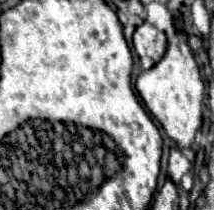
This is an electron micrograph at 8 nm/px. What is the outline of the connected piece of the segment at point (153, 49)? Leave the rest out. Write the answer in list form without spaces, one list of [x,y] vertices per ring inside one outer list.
[[[143,23],[135,29],[133,35],[133,47],[141,59],[141,67],[147,71],[153,65],[157,65],[157,61],[161,61],[161,57],[165,55],[165,45],[167,45],[167,37],[165,33],[157,31],[153,25]]]

